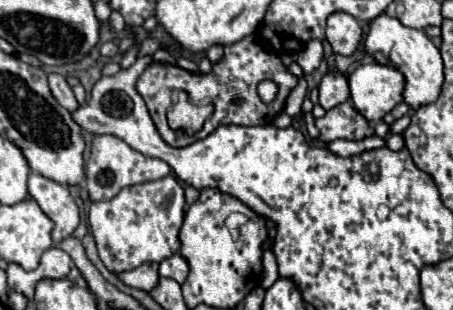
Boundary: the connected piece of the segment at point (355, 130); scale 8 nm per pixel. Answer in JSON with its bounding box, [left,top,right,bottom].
[316,102,374,144]

